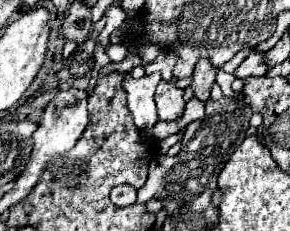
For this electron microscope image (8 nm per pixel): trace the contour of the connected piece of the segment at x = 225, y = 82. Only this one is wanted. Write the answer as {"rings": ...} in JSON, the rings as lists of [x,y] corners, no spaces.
{"rings":[[[220,68],[217,69],[216,83],[219,84],[223,95],[226,97],[238,98],[239,100],[241,100],[243,98],[243,95],[241,93],[234,92],[231,88],[232,82],[234,80],[234,74],[226,73]]]}

